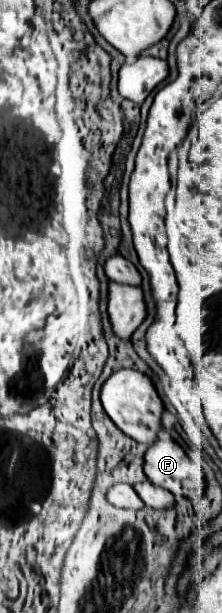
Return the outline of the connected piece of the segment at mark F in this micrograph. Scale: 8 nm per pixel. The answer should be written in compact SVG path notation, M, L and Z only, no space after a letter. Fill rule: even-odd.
M156 440L146 454L144 472L154 486L166 488L184 498L202 498L206 478L198 464L174 440Z

